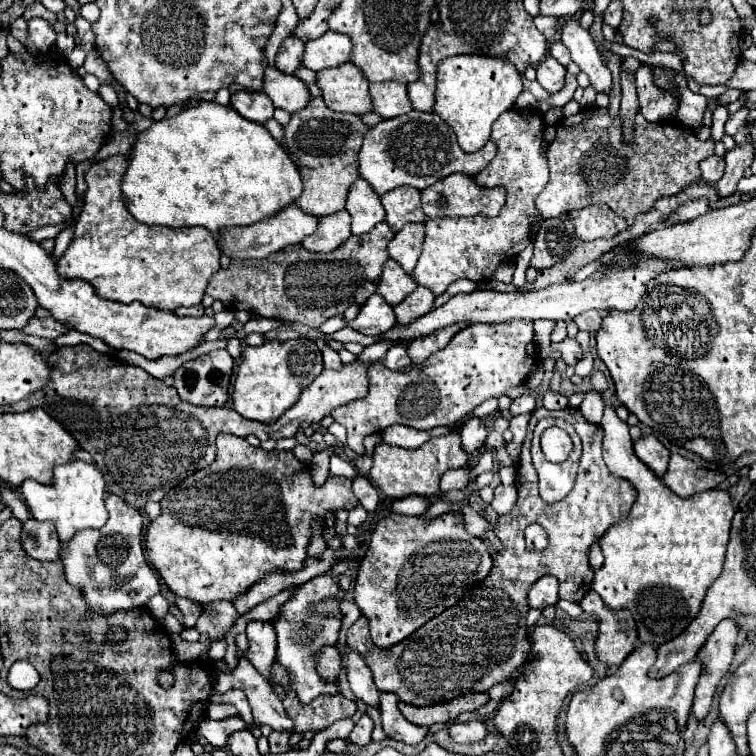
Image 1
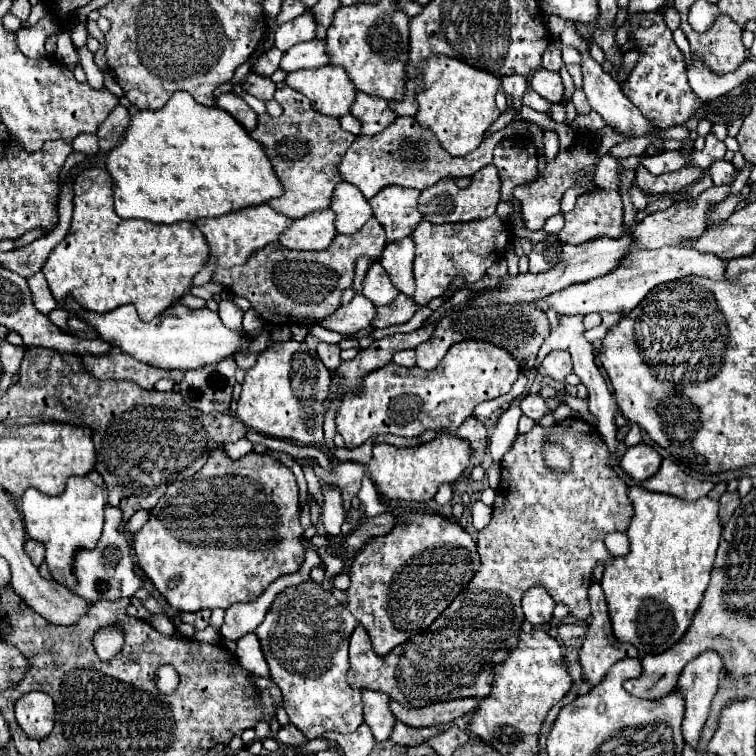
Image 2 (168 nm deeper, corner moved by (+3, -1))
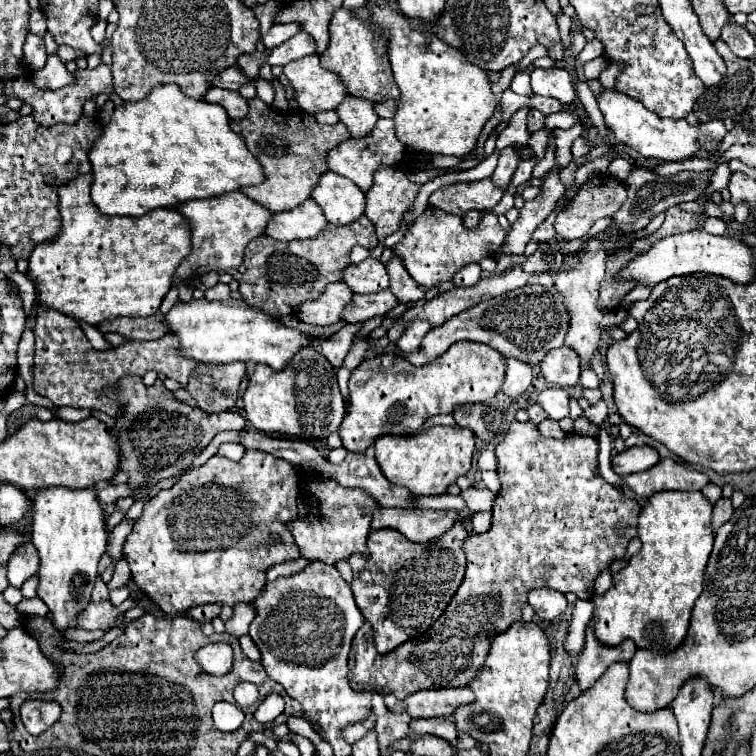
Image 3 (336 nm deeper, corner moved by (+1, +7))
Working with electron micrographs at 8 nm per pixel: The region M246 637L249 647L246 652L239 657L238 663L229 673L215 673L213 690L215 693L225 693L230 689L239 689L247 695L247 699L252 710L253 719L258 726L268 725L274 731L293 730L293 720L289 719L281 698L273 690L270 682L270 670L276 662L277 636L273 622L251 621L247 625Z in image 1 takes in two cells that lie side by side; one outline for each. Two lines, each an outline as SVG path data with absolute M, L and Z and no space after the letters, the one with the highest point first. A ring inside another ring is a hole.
M251 621L247 625L246 637L249 647L244 653L263 677L270 680L270 670L276 662L277 636L273 622Z
M245 654L239 657L236 667L229 673L215 673L214 692L223 694L230 689L239 689L247 695L258 726L265 724L274 731L293 730L293 720L287 716L282 699L278 698L272 683L253 667Z

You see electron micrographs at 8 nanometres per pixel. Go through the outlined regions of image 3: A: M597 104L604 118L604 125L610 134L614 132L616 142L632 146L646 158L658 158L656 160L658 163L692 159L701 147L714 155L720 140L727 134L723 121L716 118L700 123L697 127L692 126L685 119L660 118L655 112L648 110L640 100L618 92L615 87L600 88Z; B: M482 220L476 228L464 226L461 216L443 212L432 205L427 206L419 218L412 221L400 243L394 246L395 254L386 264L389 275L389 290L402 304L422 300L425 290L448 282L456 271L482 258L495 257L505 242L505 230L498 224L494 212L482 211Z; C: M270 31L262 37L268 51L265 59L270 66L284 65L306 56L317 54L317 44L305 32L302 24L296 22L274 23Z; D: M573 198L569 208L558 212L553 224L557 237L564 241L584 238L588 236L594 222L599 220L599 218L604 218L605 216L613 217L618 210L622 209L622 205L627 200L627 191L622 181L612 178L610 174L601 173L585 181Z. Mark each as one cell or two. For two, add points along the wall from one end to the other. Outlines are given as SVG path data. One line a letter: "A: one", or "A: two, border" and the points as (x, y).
A: one
B: two, border (395, 252), (409, 275), (425, 289)
C: two, border (303, 29), (300, 29), (268, 52)
D: one

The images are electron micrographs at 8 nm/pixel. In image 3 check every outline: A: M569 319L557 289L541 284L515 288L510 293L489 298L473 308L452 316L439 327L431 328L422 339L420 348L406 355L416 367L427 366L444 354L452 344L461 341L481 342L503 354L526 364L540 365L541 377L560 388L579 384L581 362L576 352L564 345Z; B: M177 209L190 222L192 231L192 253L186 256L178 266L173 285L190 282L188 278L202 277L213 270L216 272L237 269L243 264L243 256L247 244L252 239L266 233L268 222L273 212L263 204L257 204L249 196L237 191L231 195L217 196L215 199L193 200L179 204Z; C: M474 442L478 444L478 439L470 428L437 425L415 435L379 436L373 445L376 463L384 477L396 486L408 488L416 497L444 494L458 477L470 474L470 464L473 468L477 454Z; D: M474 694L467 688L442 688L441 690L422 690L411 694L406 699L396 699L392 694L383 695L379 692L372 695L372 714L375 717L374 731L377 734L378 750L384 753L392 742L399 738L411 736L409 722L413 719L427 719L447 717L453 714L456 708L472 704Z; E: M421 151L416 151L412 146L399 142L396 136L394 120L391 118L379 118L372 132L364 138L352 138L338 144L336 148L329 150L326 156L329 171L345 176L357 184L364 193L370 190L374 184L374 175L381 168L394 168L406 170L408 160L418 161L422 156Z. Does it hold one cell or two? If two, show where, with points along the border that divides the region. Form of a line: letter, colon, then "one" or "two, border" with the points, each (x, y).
A: two, border (563, 345), (551, 349), (539, 364)
B: one
C: one
D: two, border (385, 695), (384, 703), (389, 709), (395, 712), (407, 712), (413, 718)
E: one

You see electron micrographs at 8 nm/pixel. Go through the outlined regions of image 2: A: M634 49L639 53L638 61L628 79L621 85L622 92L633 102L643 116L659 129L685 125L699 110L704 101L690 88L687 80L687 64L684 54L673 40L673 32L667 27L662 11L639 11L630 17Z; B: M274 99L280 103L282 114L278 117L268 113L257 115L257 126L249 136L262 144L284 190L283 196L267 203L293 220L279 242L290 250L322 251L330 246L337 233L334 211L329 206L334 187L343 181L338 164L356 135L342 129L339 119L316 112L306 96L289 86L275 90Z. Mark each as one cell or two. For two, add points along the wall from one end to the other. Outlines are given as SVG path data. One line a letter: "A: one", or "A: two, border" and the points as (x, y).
A: one
B: two, border (328, 209), (317, 209), (293, 220)

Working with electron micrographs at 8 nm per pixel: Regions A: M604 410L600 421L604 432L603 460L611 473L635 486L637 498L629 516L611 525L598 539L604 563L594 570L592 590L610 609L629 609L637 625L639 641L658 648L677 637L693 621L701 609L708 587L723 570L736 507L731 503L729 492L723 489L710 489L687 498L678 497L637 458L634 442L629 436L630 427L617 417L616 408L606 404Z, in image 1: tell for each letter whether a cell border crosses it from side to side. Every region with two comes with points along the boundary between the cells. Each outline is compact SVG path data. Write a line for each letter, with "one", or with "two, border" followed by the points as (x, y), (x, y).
A: one

